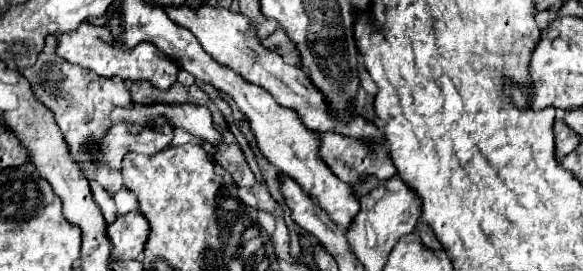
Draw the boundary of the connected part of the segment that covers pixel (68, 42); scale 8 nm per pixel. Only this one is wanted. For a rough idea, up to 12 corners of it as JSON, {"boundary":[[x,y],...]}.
{"boundary":[[84,22],[58,36],[58,56],[106,78],[158,90],[180,66],[150,42],[128,48]]}

